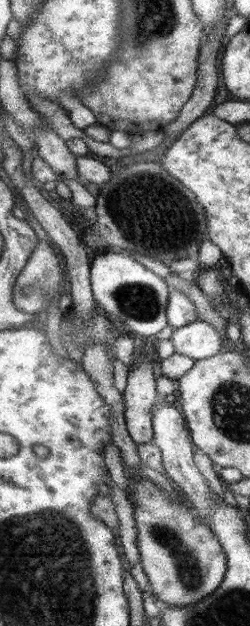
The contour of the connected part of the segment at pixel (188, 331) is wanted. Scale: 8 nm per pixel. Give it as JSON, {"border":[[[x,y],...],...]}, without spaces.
{"border":[[[200,319],[180,329],[173,329],[169,340],[174,352],[194,361],[212,357],[222,350],[219,334]]]}

